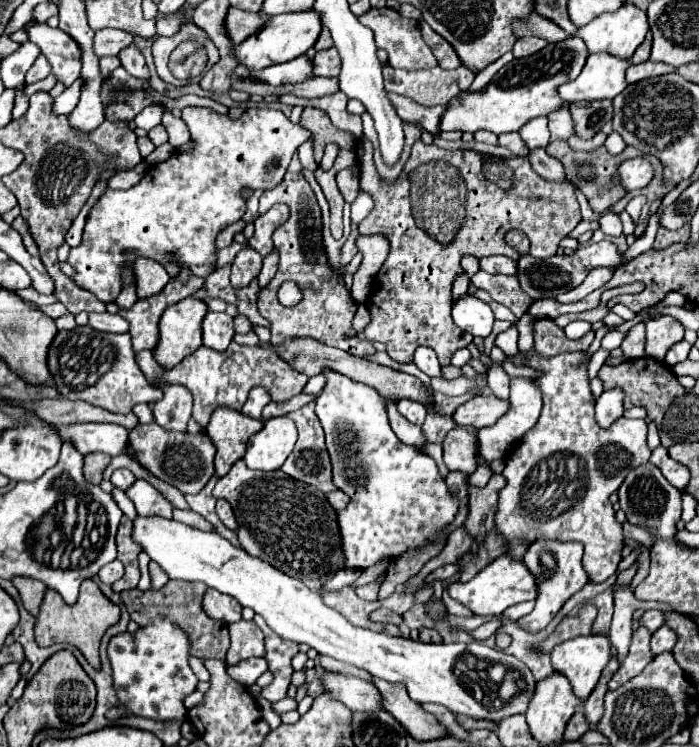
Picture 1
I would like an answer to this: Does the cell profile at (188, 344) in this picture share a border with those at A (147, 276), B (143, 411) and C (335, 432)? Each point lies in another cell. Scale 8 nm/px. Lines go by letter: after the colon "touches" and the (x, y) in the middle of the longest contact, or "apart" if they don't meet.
A: apart
B: apart
C: apart

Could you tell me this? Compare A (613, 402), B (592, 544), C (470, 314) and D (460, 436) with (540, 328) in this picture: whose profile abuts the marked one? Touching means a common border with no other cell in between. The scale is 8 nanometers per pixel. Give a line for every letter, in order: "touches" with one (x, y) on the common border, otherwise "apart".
A: apart
B: touches (550, 356)
C: apart
D: apart

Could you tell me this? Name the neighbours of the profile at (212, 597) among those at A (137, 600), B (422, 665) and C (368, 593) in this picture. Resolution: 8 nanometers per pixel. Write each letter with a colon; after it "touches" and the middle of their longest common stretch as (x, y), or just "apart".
A: touches (207, 614)
B: touches (228, 595)
C: apart

